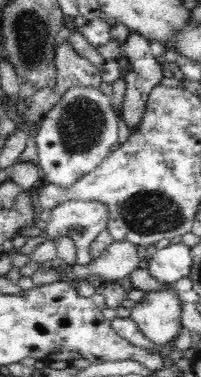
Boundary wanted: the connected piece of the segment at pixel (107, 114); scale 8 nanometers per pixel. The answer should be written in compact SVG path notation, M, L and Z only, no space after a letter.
M72 87L68 89L57 104L41 119L42 127L34 142L37 144L37 159L43 182L54 184L60 188L70 188L84 175L91 173L112 152L112 145L118 140L117 114L113 104L102 90L95 87Z

